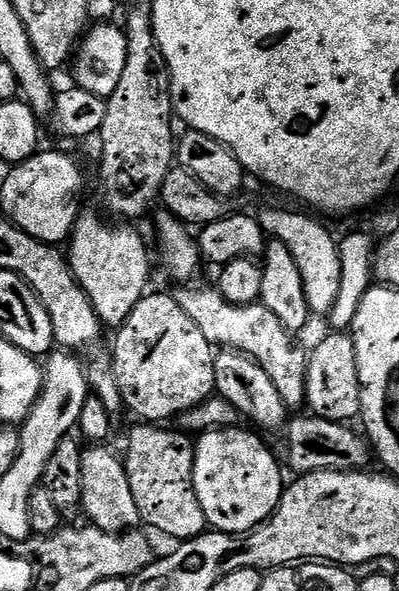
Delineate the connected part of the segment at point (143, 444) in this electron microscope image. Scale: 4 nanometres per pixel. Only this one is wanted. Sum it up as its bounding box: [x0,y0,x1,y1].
[126,422,205,542]

